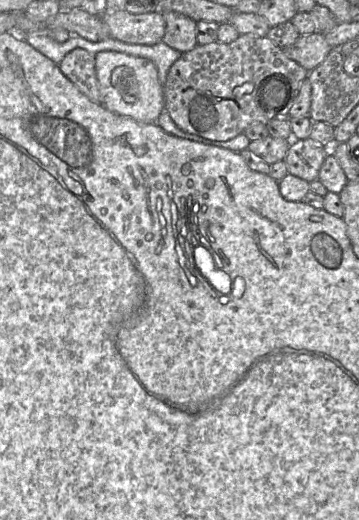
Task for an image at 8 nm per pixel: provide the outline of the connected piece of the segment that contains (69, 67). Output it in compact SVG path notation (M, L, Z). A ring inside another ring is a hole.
M82 48L69 52L61 61L60 70L91 101L103 105L96 74L95 54Z

